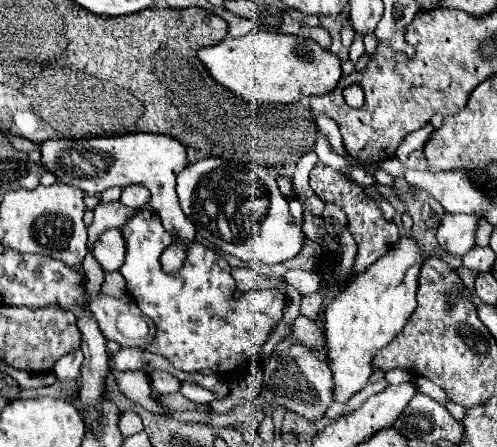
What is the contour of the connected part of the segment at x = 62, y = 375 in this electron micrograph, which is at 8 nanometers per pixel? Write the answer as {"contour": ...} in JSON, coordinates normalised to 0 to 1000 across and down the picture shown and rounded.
{"contour":[[[141,787],[109,814],[109,837],[117,841],[117,850],[153,850],[161,837],[165,805],[169,805],[165,787]]]}

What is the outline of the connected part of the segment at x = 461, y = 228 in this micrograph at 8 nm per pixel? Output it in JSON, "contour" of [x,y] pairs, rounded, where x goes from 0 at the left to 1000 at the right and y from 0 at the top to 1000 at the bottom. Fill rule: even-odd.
{"contour":[[[893,479],[881,515],[877,537],[889,559],[909,573],[930,573],[954,550],[954,519],[962,501],[962,479]]]}

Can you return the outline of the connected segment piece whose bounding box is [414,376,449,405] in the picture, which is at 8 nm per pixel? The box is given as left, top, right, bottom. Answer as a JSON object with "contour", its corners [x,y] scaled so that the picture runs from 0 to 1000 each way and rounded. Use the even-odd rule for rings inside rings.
{"contour":[[[837,841],[833,855],[845,877],[865,886],[887,906],[893,906],[903,897],[897,877],[889,868],[873,859],[873,855],[869,855],[865,848],[853,846],[851,841]]]}

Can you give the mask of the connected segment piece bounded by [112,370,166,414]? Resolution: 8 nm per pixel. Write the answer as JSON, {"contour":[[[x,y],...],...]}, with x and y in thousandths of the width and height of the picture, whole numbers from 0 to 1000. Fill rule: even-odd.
{"contour":[[[225,828],[225,837],[233,841],[237,864],[249,872],[249,881],[274,904],[282,904],[286,913],[294,913],[306,926],[330,926],[334,917],[326,908],[318,908],[310,899],[310,890],[302,886],[302,841],[290,828],[274,828],[274,832],[233,832]]]}

